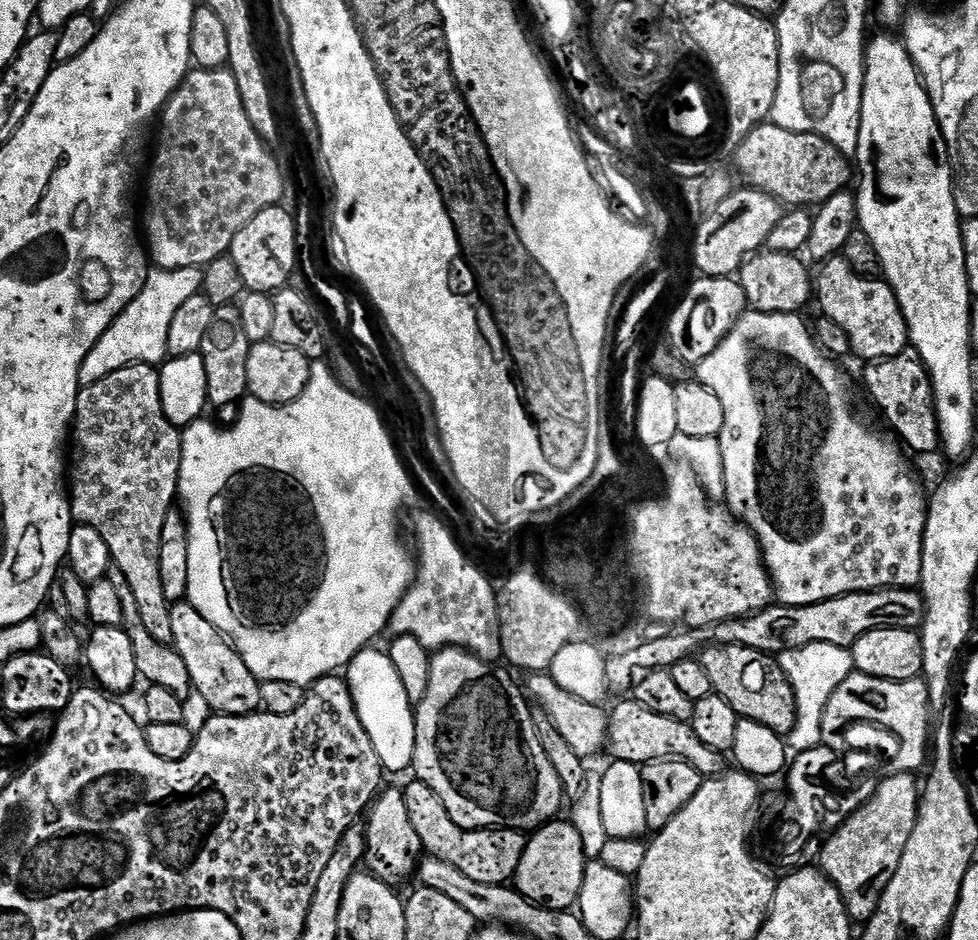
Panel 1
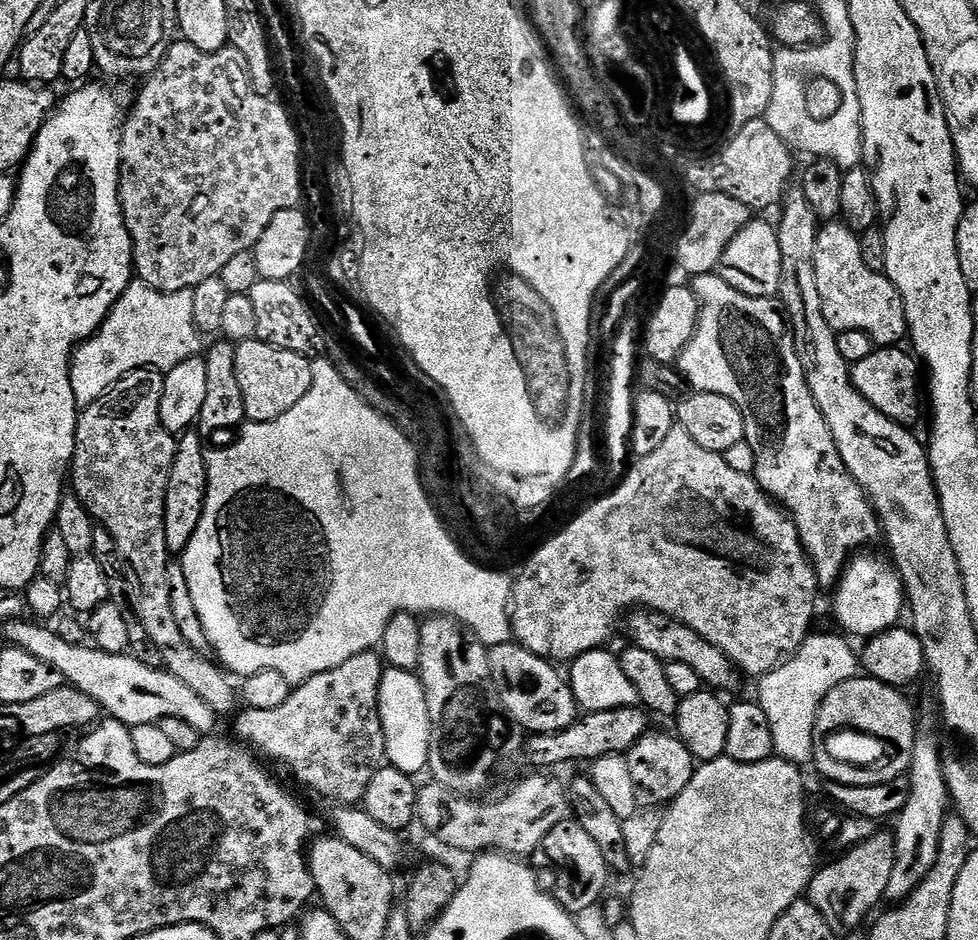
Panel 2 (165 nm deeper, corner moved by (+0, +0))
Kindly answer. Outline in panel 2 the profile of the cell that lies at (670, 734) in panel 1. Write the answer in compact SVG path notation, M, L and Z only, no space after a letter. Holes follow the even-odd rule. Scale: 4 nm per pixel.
M643 707L602 710L581 715L566 730L561 732L538 732L529 735L526 740L528 760L536 770L556 770L559 764L567 760L585 760L591 762L604 756L627 753L650 730L650 716Z

